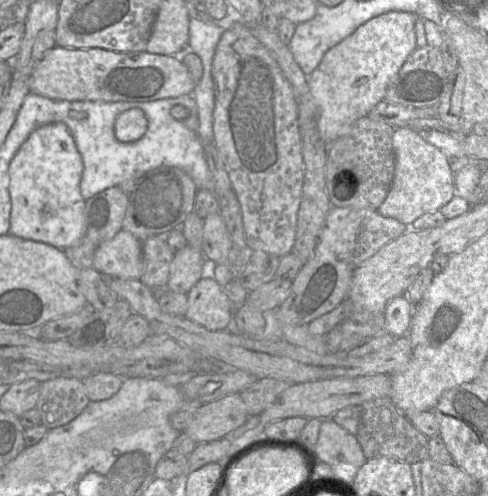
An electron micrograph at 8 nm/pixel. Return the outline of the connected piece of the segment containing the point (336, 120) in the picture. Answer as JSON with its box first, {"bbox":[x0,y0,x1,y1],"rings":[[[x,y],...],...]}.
{"bbox":[308,11,418,144],"rings":[[[393,11],[376,16],[351,35],[329,49],[317,68],[308,77],[309,92],[316,104],[316,126],[320,138],[329,144],[345,135],[360,119],[384,99],[387,87],[408,56],[417,48],[415,23],[418,16],[411,12]]]}

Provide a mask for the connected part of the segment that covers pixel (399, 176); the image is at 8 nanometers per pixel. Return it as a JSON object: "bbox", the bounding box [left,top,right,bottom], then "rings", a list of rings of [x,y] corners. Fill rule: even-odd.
{"bbox":[377,126,454,226],"rings":[[[407,126],[396,127],[392,144],[395,153],[394,177],[389,193],[377,211],[384,217],[394,218],[409,226],[423,214],[440,210],[454,197],[454,172],[445,155],[437,147],[425,141],[416,130]]]}

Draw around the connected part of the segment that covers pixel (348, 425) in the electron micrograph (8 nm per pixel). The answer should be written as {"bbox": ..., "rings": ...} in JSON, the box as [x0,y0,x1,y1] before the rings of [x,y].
{"bbox":[329,398,429,463],"rings":[[[379,398],[348,406],[329,418],[352,433],[368,459],[386,456],[404,463],[423,461],[428,455],[429,438],[409,421],[390,398]]]}

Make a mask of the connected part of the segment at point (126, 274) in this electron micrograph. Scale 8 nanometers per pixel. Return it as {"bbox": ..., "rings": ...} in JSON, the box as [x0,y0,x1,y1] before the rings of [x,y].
{"bbox":[93,229,142,279],"rings":[[[121,229],[95,251],[93,266],[106,278],[140,279],[142,274],[141,241]]]}

